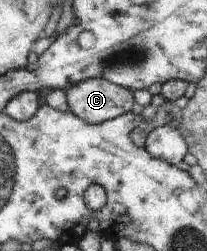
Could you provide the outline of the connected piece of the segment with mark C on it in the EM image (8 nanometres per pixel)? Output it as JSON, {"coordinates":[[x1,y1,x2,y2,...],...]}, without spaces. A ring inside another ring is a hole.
{"coordinates":[[93,78,65,91,69,111,84,122,97,125,132,110,133,91,105,78]]}

